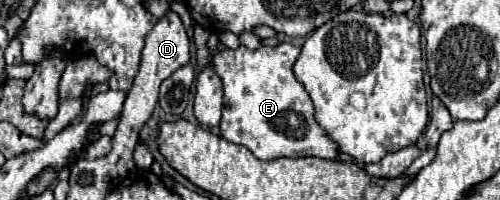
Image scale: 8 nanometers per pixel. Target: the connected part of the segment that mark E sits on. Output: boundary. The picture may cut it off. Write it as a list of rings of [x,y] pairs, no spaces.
[[[281,42],[279,46],[263,46],[255,52],[239,46],[237,50],[219,50],[213,58],[215,72],[223,80],[223,116],[221,136],[233,144],[249,148],[259,160],[317,156],[337,160],[339,148],[327,132],[315,122],[313,102],[293,74],[299,48]]]

